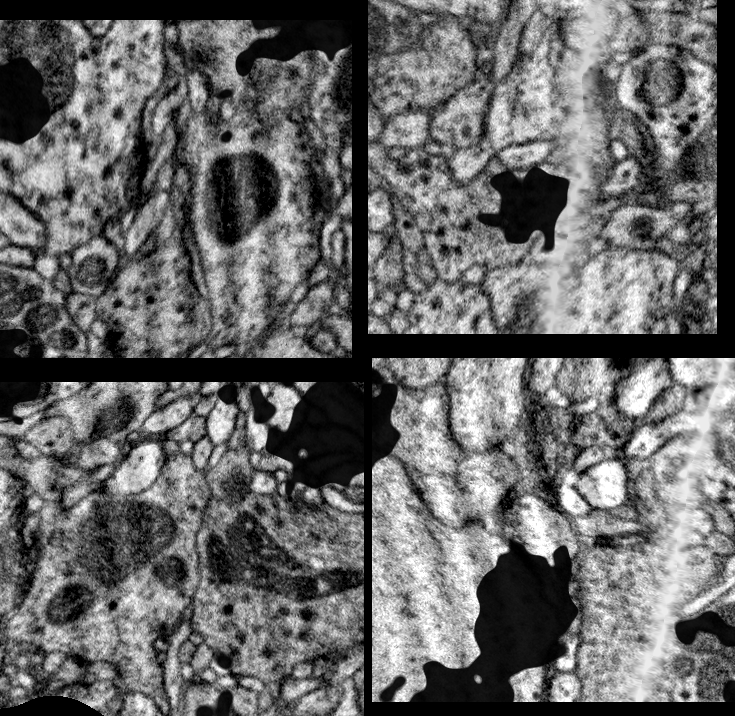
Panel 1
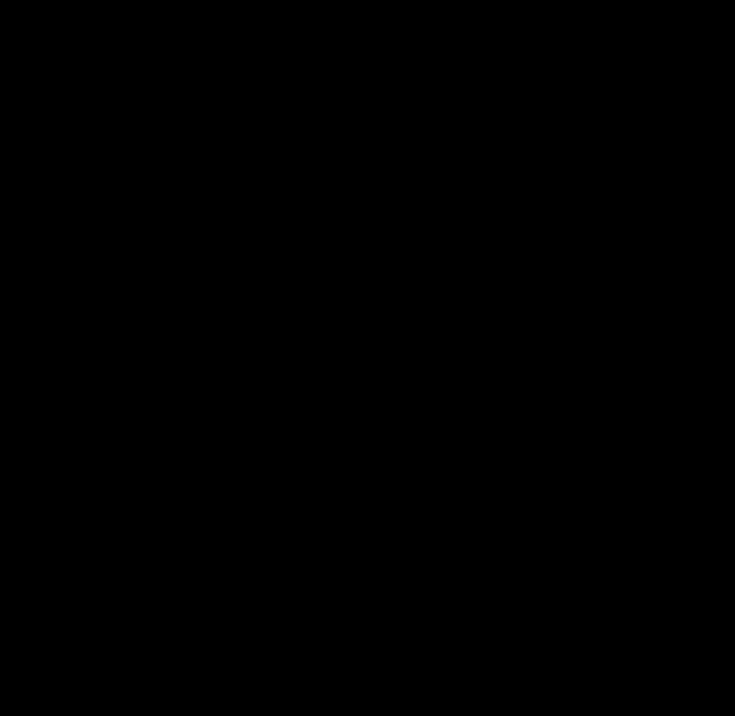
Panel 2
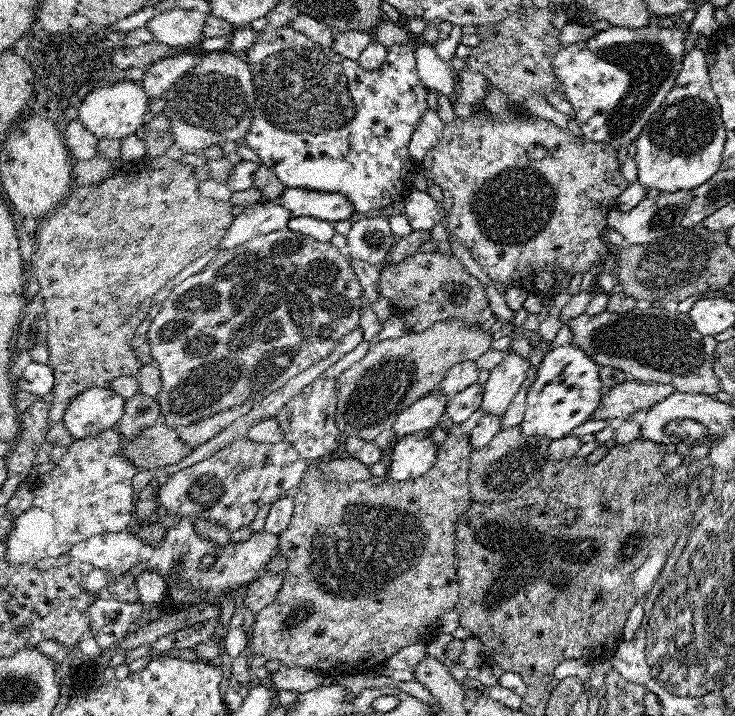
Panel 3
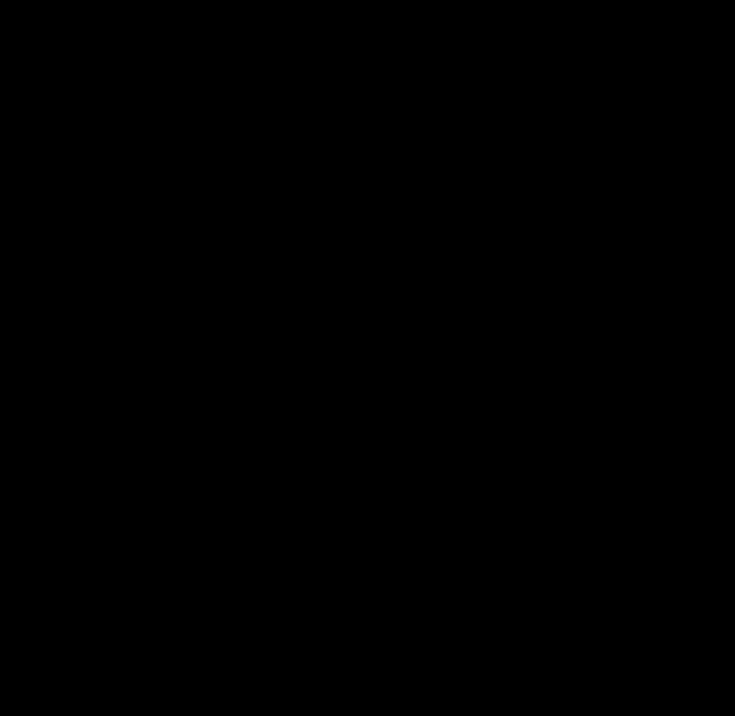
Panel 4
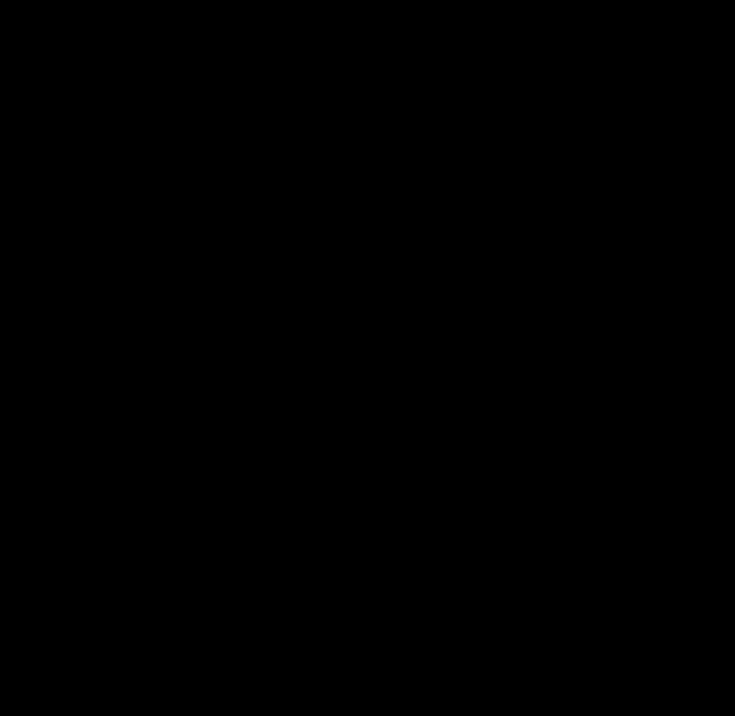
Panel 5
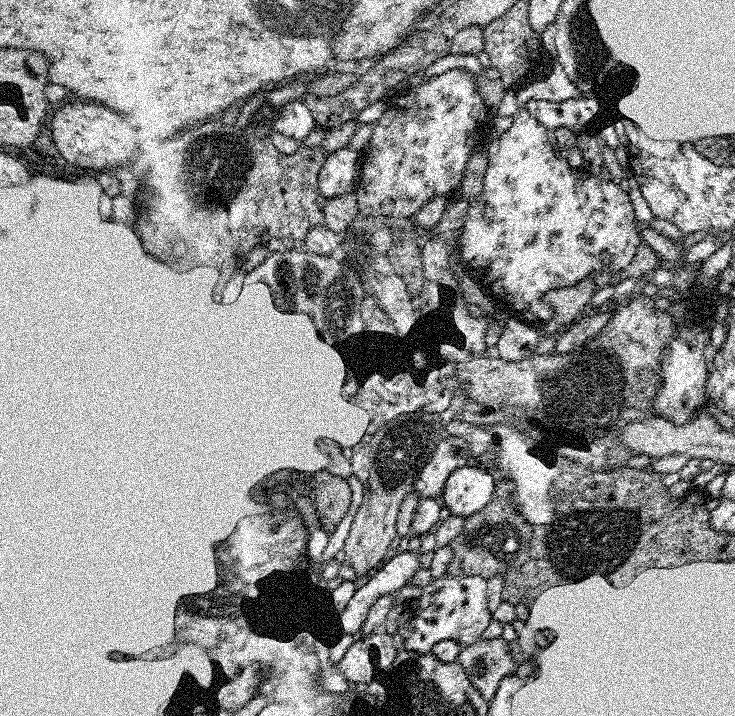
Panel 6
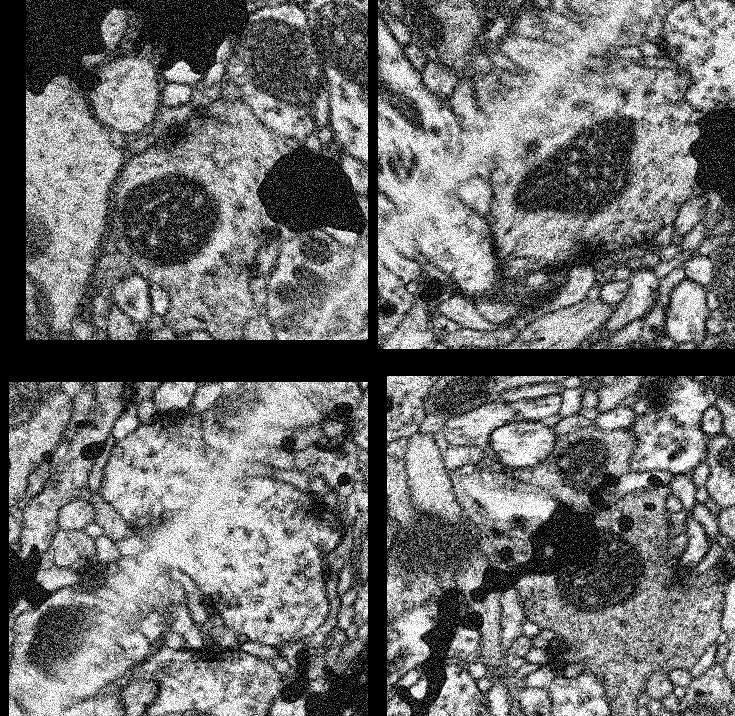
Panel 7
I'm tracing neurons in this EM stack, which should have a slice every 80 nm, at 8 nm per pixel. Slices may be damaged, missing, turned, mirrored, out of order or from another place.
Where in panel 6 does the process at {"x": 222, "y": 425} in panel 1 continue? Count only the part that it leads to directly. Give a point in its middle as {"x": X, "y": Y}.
{"x": 395, "y": 574}

